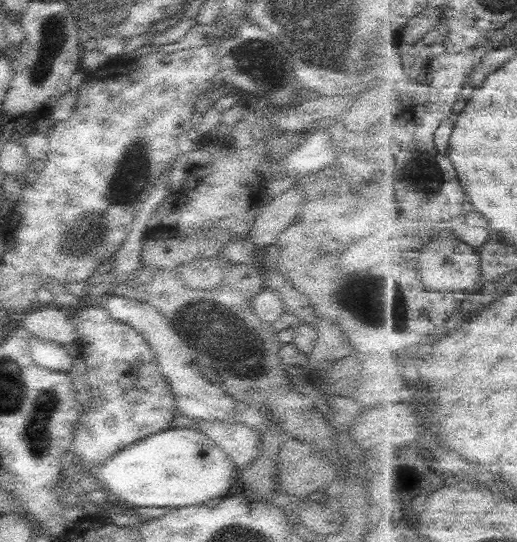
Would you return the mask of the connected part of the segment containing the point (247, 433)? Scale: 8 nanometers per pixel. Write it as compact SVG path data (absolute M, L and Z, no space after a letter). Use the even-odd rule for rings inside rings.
M196 421L194 428L215 441L233 459L238 470L243 470L261 452L261 439L257 430L243 423L225 421Z

